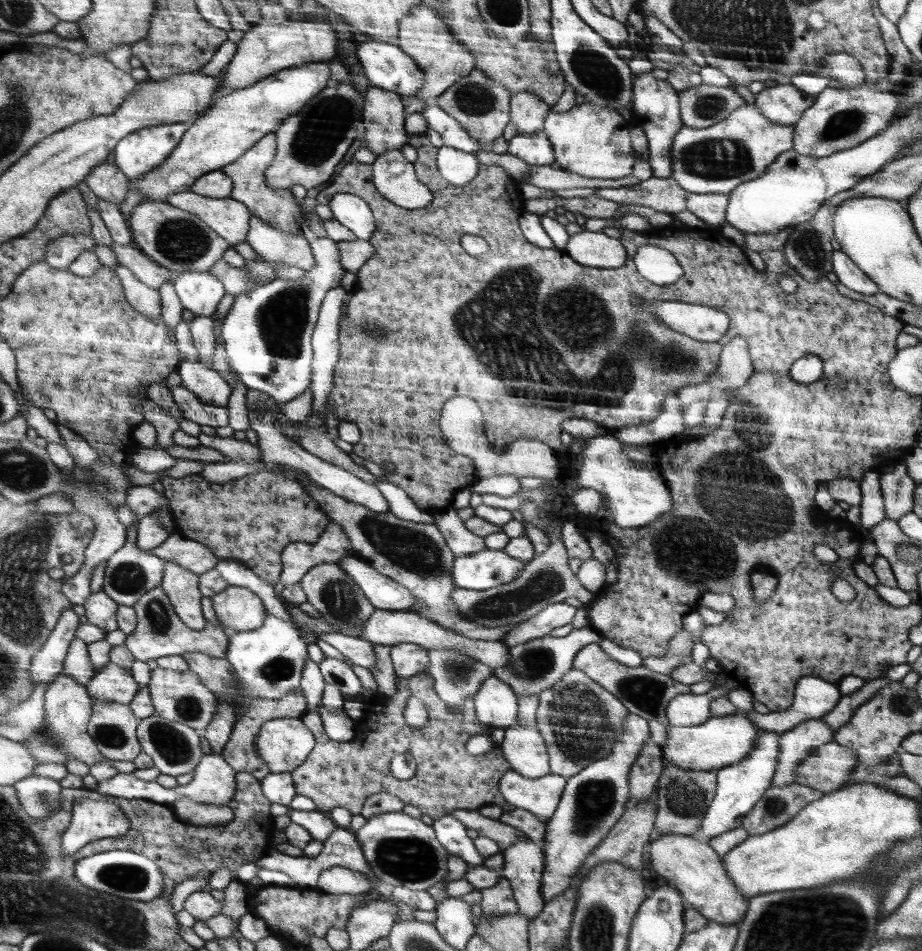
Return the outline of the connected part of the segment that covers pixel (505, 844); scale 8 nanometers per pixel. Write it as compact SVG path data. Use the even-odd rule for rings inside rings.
M450 810L447 814L454 815L467 828L477 830L479 835L486 835L495 840L501 852L520 839L528 839L522 831L502 823L499 819L482 816L475 810Z

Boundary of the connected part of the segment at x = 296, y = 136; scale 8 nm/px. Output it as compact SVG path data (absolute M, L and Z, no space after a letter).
M334 83L303 106L294 116L288 117L275 131L278 136L278 154L267 170L267 182L275 189L292 189L302 186L309 190L329 181L338 162L347 154L356 140L356 124L363 121L363 109L358 104L363 93L346 83Z

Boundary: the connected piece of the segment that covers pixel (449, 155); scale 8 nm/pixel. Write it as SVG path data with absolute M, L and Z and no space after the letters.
M442 146L438 153L438 168L440 175L454 186L464 186L470 182L478 170L481 162L475 154L456 150L452 146Z

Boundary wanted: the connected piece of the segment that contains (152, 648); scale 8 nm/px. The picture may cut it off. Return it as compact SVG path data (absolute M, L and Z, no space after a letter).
M160 585L158 588L151 590L146 596L143 596L136 604L135 609L139 614L139 626L136 633L129 636L128 641L125 642L125 645L130 648L130 651L137 660L148 662L149 660L157 661L160 658L165 657L176 657L177 655L186 655L187 653L196 653L202 652L205 654L213 655L216 658L228 657L228 646L229 640L231 637L231 632L228 631L224 626L212 626L216 624L209 624L204 630L194 630L188 623L184 623L180 619L180 615L176 610L174 603L172 602L171 595L167 593L167 590L163 585Z

